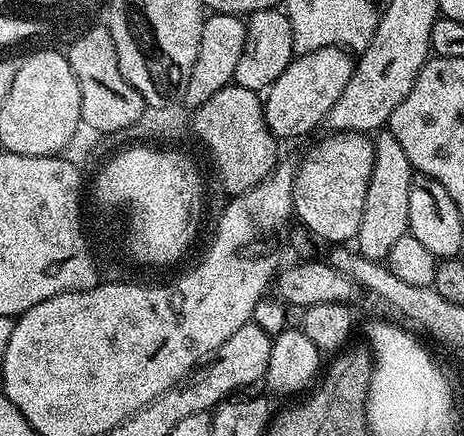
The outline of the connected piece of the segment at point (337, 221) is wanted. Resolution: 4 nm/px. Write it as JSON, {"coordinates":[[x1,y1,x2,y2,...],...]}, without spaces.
{"coordinates":[[342,131,329,134,327,137,329,139,322,140,304,160,299,160,292,190,292,209,295,218,304,222,301,223,303,230,307,231,309,236,332,243,328,245,344,245,355,240,358,225,362,225,366,189,370,181,370,173,374,169,374,145,372,139,362,131]]}

